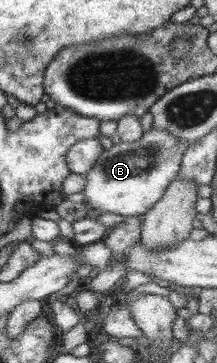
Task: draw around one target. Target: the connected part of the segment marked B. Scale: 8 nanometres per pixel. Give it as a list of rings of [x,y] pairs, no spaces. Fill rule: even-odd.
[[[154,129],[133,142],[120,142],[104,149],[85,173],[84,203],[96,213],[117,213],[124,218],[147,213],[163,197],[170,181],[178,176],[185,150],[191,146],[167,131]]]

